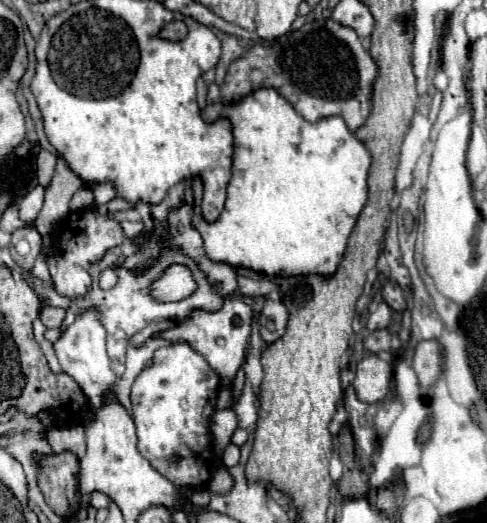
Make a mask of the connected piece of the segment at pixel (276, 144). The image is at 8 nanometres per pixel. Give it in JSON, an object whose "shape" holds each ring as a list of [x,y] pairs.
{"shape":[[[258,87],[236,103],[212,103],[202,111],[202,117],[206,121],[228,117],[236,141],[232,179],[222,215],[210,225],[202,219],[200,209],[194,207],[194,225],[204,239],[206,255],[212,261],[228,261],[232,267],[246,267],[266,275],[334,275],[358,215],[368,203],[372,155],[366,145],[356,139],[338,115],[316,123],[306,121],[274,87]]]}

